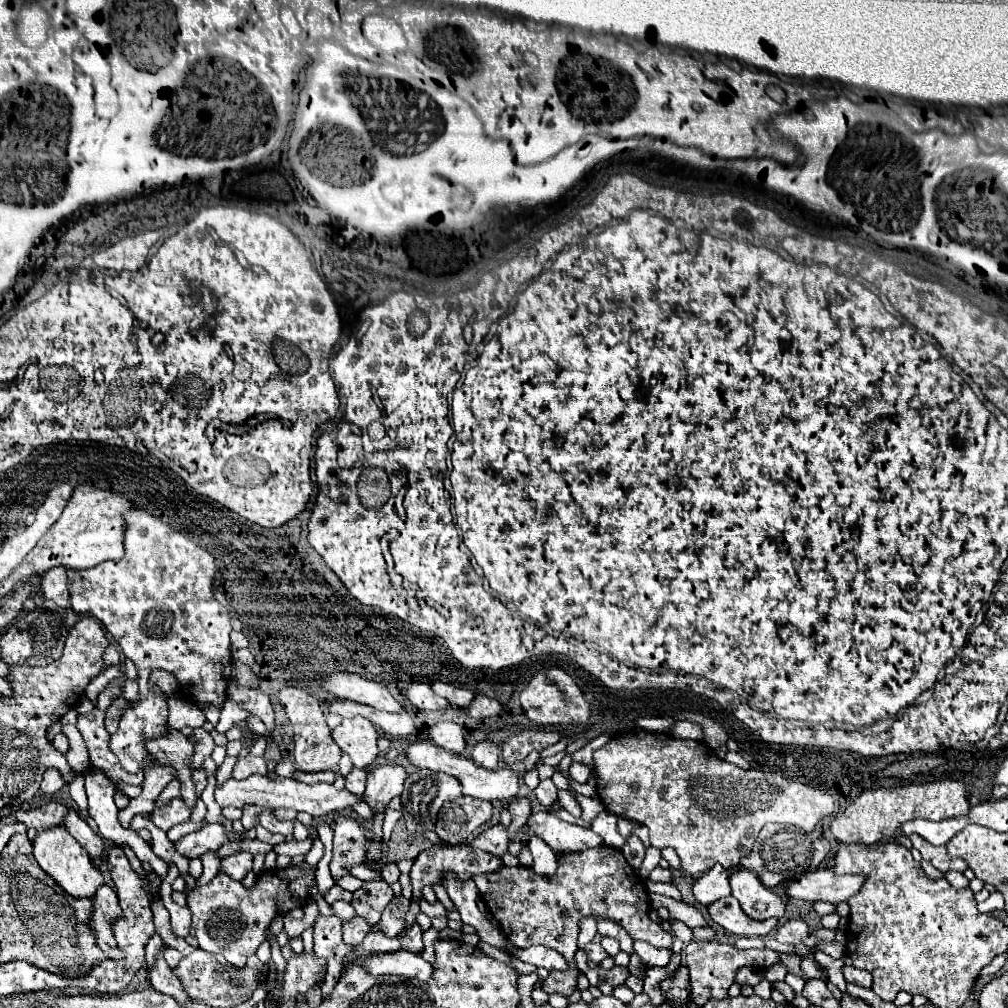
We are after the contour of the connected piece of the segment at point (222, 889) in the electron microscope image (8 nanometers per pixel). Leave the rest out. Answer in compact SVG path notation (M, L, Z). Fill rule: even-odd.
M301 863L287 869L269 869L259 875L253 889L245 889L241 883L229 879L219 871L205 885L187 885L187 907L193 915L191 935L199 941L199 949L223 955L229 965L245 967L247 957L257 951L265 941L265 929L275 915L285 915L297 907L303 907L309 899L309 887L315 883L315 871Z

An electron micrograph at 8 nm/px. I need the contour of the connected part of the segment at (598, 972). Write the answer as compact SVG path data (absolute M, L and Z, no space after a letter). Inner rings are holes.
M615 967L611 971L605 971L605 969L587 969L587 973L585 973L585 977L589 979L589 983L595 985L595 987L599 987L603 995L611 995L611 991L617 985L625 983L627 975L629 975L629 971L623 969L623 967Z

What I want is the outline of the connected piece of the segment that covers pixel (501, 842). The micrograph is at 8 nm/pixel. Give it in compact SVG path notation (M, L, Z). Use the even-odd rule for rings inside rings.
M501 823L487 829L485 833L481 833L479 837L475 837L471 841L471 847L475 849L483 849L483 851L489 851L493 855L497 855L499 859L507 853L507 847L509 847L509 839L507 839L507 827L503 827Z

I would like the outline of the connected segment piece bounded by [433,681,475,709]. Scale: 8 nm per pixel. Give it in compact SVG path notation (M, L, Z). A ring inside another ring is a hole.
M441 681L433 683L433 691L435 691L437 695L441 695L441 697L449 699L449 703L451 703L451 705L461 707L461 709L469 707L469 705L471 705L471 701L473 701L473 697L475 697L475 695L473 695L471 691L467 691L467 689L455 687L455 685L451 685L451 683L441 683Z

